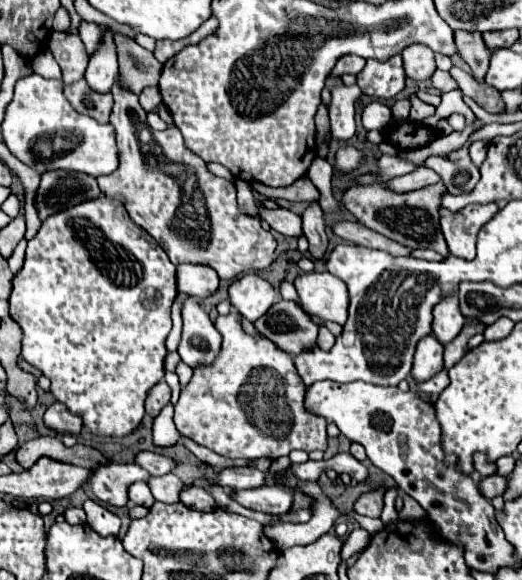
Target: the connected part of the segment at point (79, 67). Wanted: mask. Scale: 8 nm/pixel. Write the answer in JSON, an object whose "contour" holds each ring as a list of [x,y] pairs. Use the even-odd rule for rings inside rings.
{"contour":[[[53,32],[49,38],[49,50],[63,72],[63,84],[71,84],[85,74],[89,54],[79,36],[67,36],[63,32]]]}

